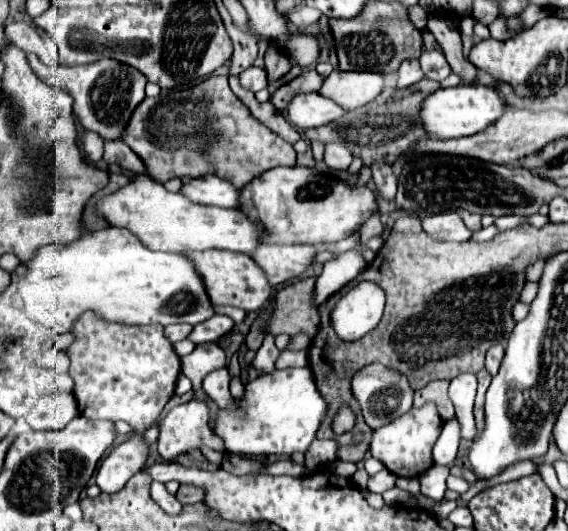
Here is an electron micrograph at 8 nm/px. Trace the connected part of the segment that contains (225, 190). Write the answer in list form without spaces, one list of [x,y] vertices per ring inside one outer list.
[[[213,174],[185,180],[179,192],[195,204],[219,206],[219,208],[237,208],[237,198],[239,198],[237,188],[233,188],[229,182]]]

